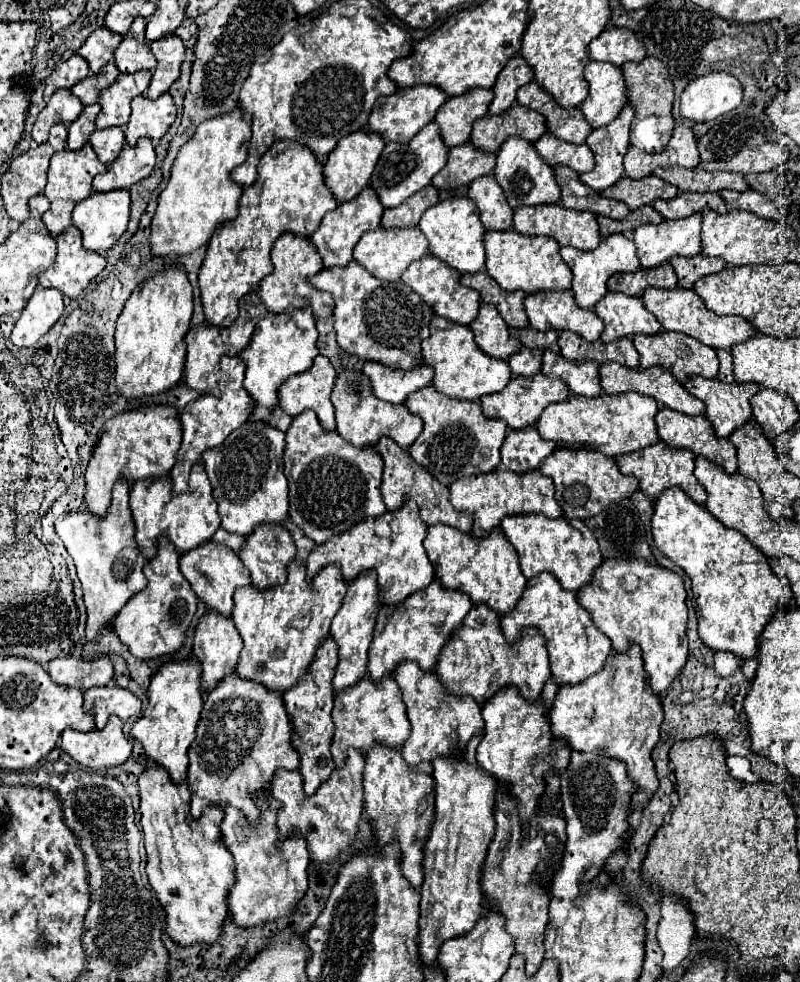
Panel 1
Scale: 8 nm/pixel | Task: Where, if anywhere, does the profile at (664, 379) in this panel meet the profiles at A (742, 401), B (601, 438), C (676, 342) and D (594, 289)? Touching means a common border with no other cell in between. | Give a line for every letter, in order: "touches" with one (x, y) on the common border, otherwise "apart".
A: touches (696, 397)
B: touches (635, 392)
C: touches (665, 368)
D: apart

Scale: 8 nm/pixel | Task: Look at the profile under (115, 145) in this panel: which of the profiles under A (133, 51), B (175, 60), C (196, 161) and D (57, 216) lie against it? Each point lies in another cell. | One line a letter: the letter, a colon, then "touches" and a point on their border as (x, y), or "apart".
A: apart
B: apart
C: apart
D: touches (96, 154)

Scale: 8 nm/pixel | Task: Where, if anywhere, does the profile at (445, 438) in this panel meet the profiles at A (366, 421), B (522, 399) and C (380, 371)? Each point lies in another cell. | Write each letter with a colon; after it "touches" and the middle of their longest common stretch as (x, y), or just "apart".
A: touches (419, 418)
B: touches (492, 418)
C: touches (416, 391)

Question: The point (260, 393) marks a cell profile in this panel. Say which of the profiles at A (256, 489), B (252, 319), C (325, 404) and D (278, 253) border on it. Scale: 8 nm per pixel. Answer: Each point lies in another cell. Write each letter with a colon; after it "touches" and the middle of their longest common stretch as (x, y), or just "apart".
A: touches (257, 422)
B: touches (252, 335)
C: touches (292, 376)
D: touches (292, 310)

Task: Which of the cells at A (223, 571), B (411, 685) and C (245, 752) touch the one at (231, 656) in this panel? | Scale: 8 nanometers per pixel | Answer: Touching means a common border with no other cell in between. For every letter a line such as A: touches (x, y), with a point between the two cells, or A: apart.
A: touches (218, 614)
B: apart
C: touches (218, 682)

